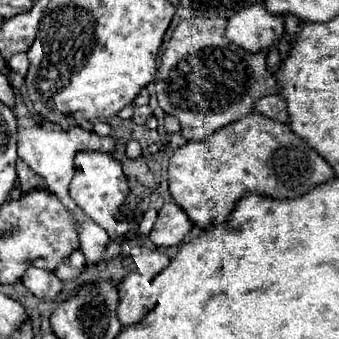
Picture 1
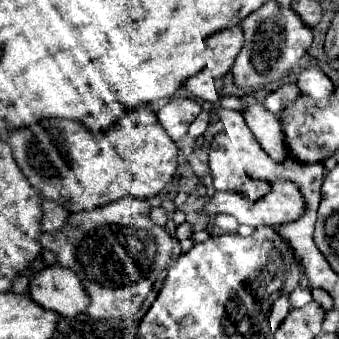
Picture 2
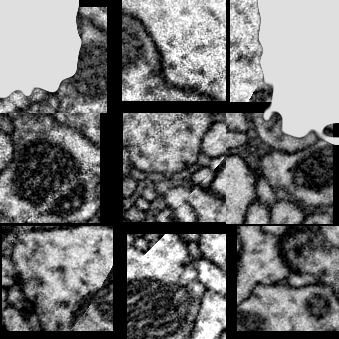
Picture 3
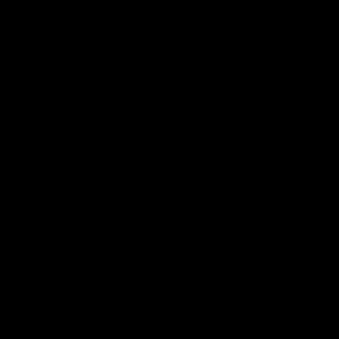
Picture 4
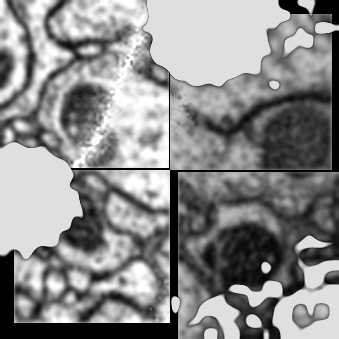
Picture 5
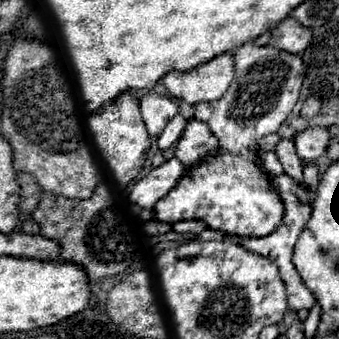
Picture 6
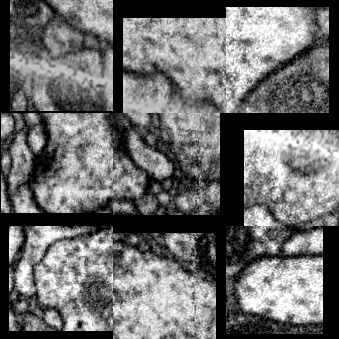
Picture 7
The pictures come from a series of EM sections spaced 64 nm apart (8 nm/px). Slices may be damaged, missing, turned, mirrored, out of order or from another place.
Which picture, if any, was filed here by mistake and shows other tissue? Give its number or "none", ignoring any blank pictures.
none

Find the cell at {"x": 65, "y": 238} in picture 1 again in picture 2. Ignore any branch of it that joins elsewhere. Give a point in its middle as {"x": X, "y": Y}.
{"x": 314, "y": 131}

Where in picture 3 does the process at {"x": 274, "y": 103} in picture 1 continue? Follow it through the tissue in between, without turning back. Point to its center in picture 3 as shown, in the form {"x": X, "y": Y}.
{"x": 44, "y": 111}

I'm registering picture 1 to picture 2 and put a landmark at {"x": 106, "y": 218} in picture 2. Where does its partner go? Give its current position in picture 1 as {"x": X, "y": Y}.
{"x": 226, "y": 113}

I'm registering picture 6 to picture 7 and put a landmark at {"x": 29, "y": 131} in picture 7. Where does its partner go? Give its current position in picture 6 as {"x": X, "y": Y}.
{"x": 284, "y": 156}

